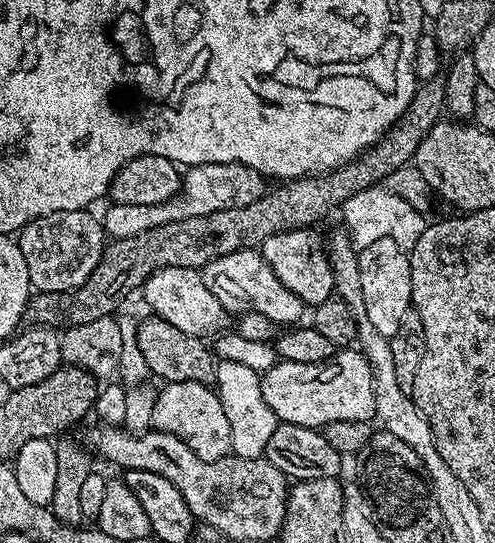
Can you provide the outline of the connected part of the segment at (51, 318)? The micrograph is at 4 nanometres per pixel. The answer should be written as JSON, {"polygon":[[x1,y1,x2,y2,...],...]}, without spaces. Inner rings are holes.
{"polygon":[[420,82,409,109,399,118,399,122,344,167,328,171,326,175,309,175,280,182,276,191,268,190,243,208,224,209,208,216,172,221,131,237,111,239,104,246,97,269,89,273,89,281,85,281,85,285,72,291,32,294,27,302,26,322,40,327,66,329,97,321,106,315,114,316,115,310,134,291,136,294,150,275,161,269,201,269,209,265,209,261,225,257,225,253,237,253,246,247,262,248,265,237,273,237,273,233,314,228,318,219,325,218,331,210,334,212,341,208,347,198,380,184,394,170,410,164,417,153,417,145,421,145,421,137,425,137,425,133,440,122,444,111,442,82]]}

